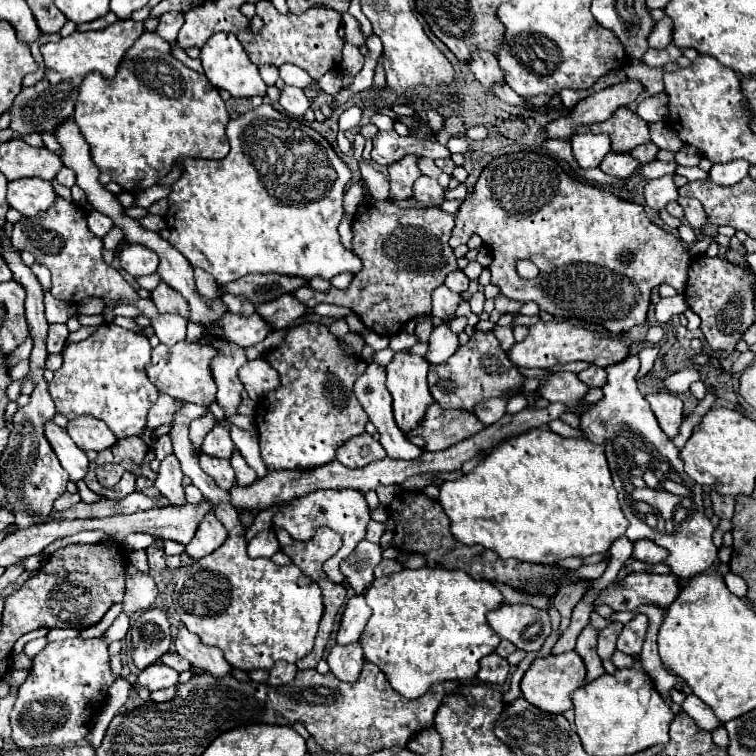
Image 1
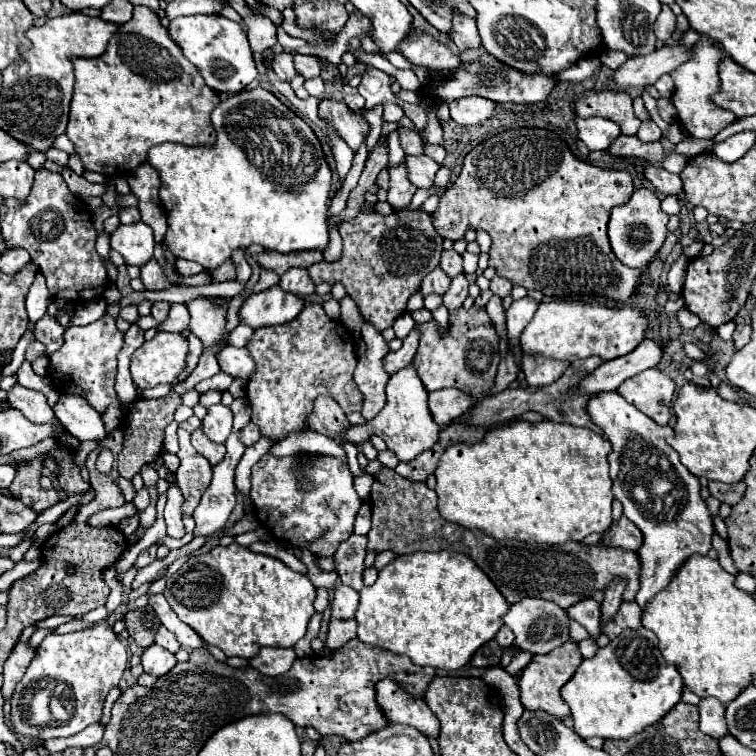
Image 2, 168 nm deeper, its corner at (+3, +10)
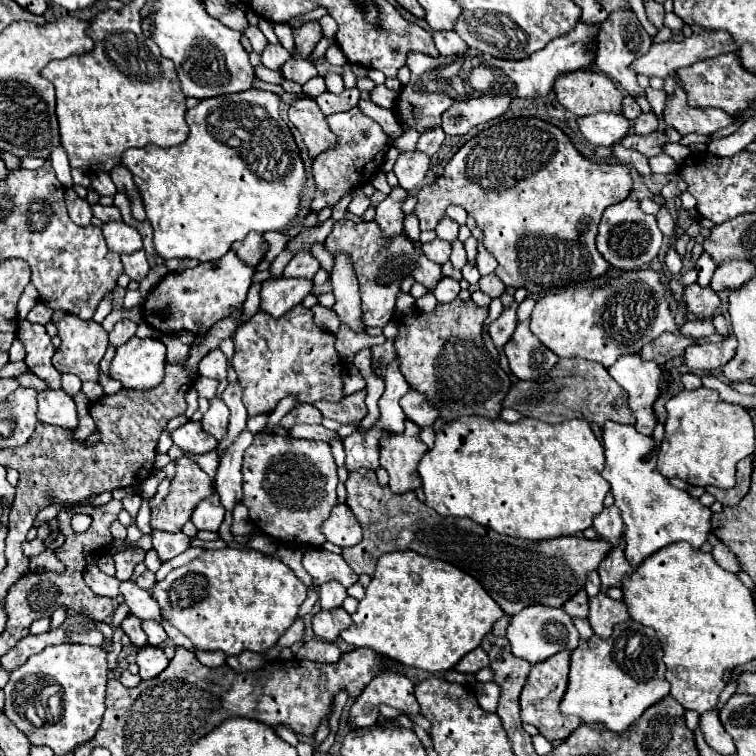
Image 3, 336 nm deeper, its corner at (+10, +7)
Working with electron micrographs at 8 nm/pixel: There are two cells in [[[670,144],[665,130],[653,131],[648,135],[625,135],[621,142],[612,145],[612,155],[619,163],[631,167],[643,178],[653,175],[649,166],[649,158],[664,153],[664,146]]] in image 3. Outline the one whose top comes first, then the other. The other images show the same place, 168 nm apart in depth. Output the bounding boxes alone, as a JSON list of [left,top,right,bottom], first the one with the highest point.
[[621,129,670,158],[612,142,653,178]]

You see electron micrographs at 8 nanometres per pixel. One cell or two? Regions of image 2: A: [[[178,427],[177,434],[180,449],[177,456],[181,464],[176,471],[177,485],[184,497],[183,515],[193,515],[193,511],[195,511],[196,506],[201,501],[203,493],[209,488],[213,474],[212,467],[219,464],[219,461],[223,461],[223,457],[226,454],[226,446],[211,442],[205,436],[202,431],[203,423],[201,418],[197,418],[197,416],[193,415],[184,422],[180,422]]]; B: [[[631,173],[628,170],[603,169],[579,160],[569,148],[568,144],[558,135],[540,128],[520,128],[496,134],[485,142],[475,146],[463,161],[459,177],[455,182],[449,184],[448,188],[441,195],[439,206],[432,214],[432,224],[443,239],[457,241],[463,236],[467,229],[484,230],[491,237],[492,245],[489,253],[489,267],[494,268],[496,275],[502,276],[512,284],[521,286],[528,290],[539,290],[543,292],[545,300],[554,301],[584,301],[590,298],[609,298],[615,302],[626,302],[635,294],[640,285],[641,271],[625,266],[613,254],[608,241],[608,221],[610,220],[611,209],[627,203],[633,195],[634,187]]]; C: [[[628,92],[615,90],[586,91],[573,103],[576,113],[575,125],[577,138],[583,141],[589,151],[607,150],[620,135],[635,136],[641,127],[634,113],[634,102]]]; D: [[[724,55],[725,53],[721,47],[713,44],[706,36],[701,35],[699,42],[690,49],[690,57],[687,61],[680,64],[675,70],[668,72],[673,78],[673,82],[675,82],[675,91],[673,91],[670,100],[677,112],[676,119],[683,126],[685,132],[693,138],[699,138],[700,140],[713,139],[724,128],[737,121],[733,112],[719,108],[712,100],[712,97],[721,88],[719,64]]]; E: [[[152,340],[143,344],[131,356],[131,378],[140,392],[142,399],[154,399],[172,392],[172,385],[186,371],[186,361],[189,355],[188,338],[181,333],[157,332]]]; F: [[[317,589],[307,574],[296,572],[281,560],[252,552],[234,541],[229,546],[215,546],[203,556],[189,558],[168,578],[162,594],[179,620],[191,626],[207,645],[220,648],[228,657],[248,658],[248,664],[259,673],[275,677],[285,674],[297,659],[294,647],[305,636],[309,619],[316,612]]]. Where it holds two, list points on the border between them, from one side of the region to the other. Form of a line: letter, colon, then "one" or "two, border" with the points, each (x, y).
A: two, border (201, 429), (198, 428), (190, 435), (190, 441), (211, 467)
B: one
C: two, border (576, 117), (606, 117), (618, 126), (621, 134)
D: one
E: two, border (171, 385), (157, 384), (139, 391)
F: two, border (293, 648), (264, 646), (249, 659)

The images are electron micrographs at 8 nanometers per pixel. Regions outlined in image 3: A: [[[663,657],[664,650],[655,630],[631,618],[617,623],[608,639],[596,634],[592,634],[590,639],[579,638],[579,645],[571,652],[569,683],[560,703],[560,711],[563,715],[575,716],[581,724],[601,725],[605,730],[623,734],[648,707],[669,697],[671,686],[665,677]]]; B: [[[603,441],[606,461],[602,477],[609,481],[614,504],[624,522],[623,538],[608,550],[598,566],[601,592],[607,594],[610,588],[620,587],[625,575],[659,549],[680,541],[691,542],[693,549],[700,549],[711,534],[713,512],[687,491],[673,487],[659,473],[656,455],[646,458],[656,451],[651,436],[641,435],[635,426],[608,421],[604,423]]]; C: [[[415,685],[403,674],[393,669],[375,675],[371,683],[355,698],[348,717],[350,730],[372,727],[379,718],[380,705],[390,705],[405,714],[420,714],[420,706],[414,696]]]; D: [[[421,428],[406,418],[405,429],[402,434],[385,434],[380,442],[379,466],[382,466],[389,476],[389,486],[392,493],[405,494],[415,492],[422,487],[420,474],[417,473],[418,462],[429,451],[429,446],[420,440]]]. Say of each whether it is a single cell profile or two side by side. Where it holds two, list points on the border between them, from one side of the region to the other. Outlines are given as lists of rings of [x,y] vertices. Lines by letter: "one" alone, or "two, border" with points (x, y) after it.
A: one
B: two, border (623, 537), (624, 558), (633, 568)
C: one
D: one

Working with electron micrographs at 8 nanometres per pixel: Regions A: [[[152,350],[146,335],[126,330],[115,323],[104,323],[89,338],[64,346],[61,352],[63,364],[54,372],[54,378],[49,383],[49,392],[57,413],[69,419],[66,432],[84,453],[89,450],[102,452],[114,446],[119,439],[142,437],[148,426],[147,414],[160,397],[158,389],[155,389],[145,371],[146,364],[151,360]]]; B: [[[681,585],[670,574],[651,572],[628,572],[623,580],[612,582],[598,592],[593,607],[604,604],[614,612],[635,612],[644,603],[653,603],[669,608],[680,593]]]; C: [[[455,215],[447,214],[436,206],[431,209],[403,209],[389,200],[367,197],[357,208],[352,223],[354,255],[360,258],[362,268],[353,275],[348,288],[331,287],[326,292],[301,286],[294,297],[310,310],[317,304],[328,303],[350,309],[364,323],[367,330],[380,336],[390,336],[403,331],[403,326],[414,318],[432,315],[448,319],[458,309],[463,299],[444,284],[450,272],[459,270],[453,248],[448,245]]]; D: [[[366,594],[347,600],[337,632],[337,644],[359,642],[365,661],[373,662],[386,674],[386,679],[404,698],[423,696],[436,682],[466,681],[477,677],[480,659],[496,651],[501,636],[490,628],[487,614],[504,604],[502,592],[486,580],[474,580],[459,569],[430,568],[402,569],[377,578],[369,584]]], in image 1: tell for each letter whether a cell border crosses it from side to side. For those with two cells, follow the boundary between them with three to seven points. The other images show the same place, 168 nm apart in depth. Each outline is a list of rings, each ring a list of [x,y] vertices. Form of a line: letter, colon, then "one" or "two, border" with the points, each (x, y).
A: two, border (69, 419), (84, 413), (93, 414), (119, 438)
B: one
C: two, border (443, 284), (441, 283), (430, 294), (431, 314)
D: two, border (364, 596), (363, 598), (371, 613), (359, 635), (359, 641)

